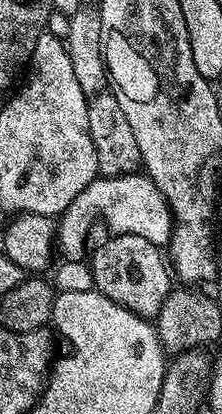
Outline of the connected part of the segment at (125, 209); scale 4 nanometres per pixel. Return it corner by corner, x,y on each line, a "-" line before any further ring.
145,172
132,174
110,174
98,176
71,200
71,204
60,214
55,226
55,246
60,257
67,261
79,261
86,257
85,245
89,242
89,233
93,230
97,218
109,229
110,235
130,234
143,236
151,244
165,248
173,235
173,213
152,179

